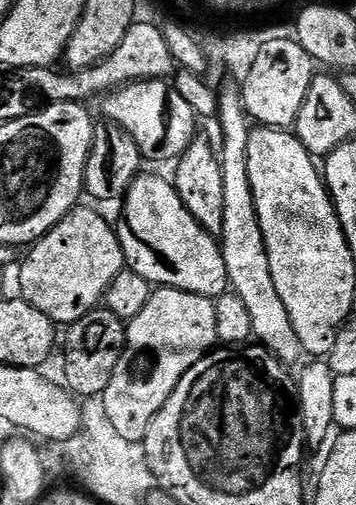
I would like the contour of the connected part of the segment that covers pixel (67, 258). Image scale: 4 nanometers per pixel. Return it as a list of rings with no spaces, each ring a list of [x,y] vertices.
[[[77,205],[70,214],[62,217],[54,229],[47,231],[40,239],[27,248],[28,256],[20,263],[20,291],[19,298],[45,314],[55,325],[71,325],[77,323],[86,313],[97,310],[102,300],[107,296],[108,287],[126,269],[124,250],[120,238],[116,236],[116,227],[108,224],[98,212],[97,208]]]

